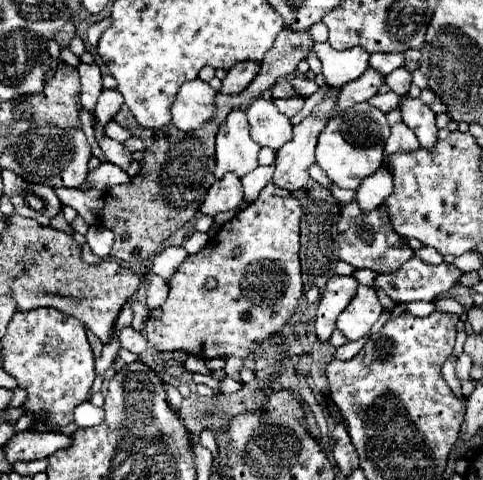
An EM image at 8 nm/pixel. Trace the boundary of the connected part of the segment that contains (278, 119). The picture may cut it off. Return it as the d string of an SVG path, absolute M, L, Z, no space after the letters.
M256 99L246 115L250 123L250 135L258 145L278 151L284 143L288 143L288 139L292 139L290 119L280 113L272 101Z

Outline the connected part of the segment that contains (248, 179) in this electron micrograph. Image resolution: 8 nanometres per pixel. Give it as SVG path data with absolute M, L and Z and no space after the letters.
M274 165L270 167L258 167L256 171L250 171L244 179L242 179L242 187L244 187L244 201L236 207L236 211L244 209L248 203L252 203L258 193L264 189L264 185L272 179L272 173L274 173Z

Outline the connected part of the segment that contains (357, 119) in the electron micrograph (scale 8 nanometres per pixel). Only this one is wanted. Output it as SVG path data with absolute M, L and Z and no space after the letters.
M356 103L348 111L334 115L326 129L318 137L316 145L316 163L324 169L328 179L342 187L356 191L364 177L372 175L382 167L384 161L384 143L390 135L390 125L384 113L368 103Z

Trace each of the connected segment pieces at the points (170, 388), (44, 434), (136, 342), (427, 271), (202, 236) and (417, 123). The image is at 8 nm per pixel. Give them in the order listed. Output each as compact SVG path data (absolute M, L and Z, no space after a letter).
M164 384L164 389L167 393L167 398L170 405L177 411L180 410L182 405L182 396L179 393L178 389L171 384Z
M22 431L16 433L6 445L4 455L8 463L26 459L44 459L56 453L58 449L68 449L70 437L64 433L52 433L52 431Z
M124 327L120 329L118 333L118 339L120 339L120 345L132 353L144 353L146 349L146 337L140 333L140 331L134 331L132 327Z
M412 257L400 271L376 275L374 287L382 289L396 303L434 301L436 295L454 287L460 279L460 269L448 263L426 265Z
M195 231L193 235L185 241L183 247L189 255L196 254L208 244L208 241L210 241L210 237L207 233Z
M408 95L400 97L400 113L402 113L402 121L420 139L422 147L432 147L432 143L436 143L438 127L432 109L426 103L422 103L420 99L412 99Z

